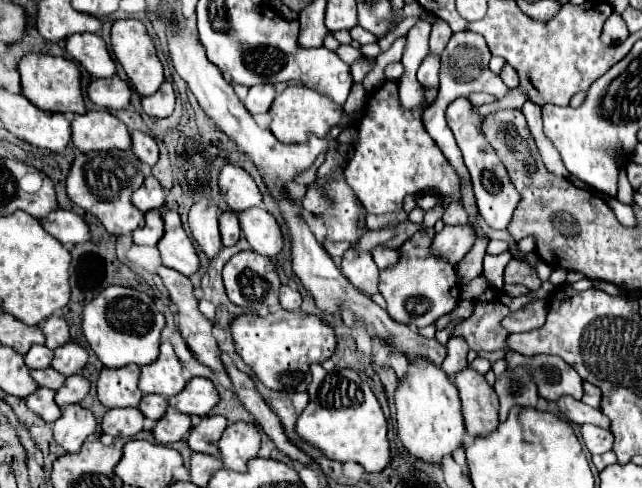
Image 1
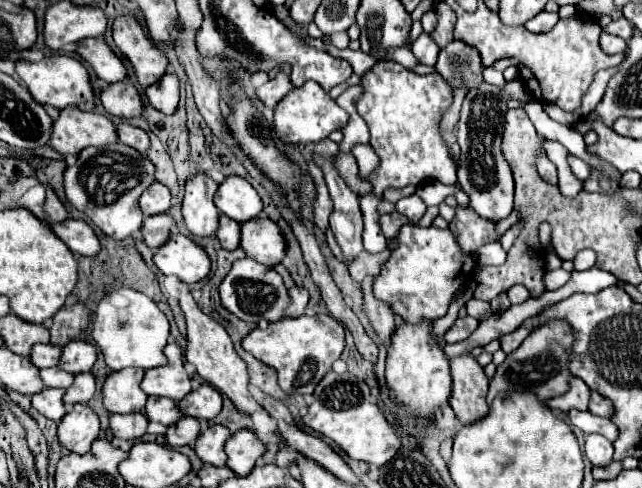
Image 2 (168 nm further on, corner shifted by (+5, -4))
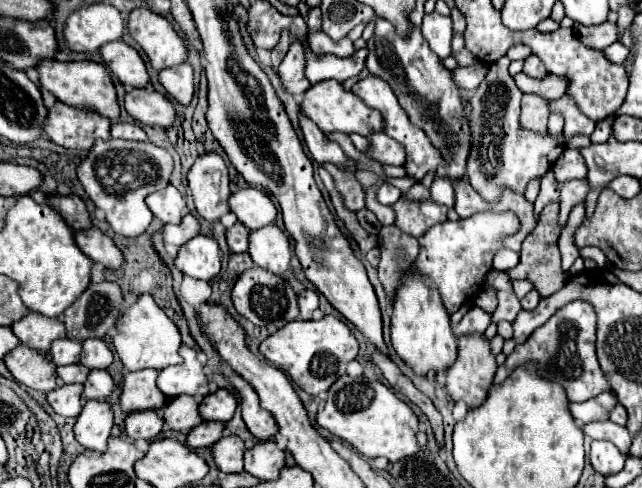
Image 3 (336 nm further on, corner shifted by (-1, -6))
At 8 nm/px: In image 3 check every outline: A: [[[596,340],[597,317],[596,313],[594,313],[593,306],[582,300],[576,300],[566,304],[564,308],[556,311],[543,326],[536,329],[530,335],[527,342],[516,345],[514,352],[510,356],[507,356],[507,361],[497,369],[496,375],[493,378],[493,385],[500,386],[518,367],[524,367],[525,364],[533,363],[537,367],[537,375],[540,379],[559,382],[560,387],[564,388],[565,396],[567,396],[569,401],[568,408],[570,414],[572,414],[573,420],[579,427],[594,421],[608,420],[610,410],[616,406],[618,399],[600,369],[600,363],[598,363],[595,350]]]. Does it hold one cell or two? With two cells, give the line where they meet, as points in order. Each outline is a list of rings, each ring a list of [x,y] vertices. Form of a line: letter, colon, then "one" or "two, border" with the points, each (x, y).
A: two, border (612, 392), (602, 391), (583, 401), (569, 403)

